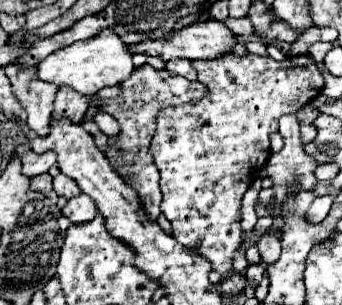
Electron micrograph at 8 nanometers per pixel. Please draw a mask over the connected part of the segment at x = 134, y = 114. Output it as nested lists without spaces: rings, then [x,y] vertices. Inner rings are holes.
[[[142,66],[134,70],[134,74],[122,82],[122,94],[112,100],[96,100],[96,106],[110,116],[114,116],[122,132],[118,138],[110,138],[110,148],[106,158],[110,160],[112,168],[140,194],[144,204],[144,212],[156,220],[160,214],[160,188],[158,188],[158,168],[150,158],[150,138],[156,130],[156,116],[162,108],[178,106],[190,100],[200,100],[206,94],[206,86],[200,82],[188,82],[186,78],[172,76],[168,70],[154,70],[152,66]]]

